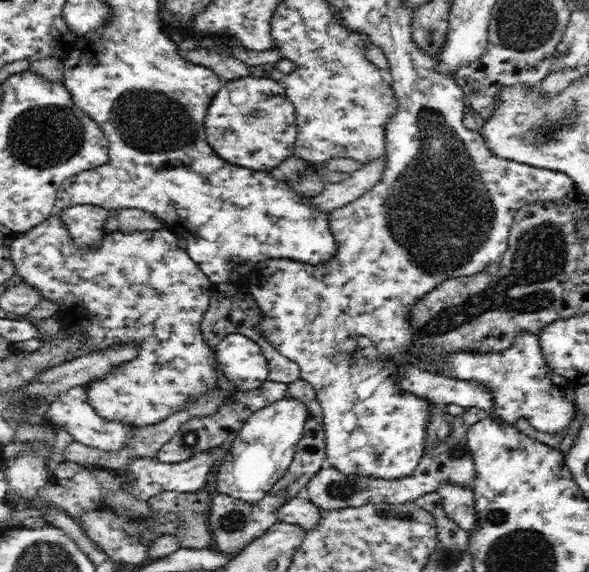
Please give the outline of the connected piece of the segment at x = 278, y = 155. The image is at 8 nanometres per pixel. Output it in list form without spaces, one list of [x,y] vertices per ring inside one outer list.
[[[267,71],[262,77],[247,75],[234,81],[222,81],[205,117],[207,142],[220,158],[254,171],[270,172],[294,154],[298,137],[294,104],[287,98],[279,76]]]

